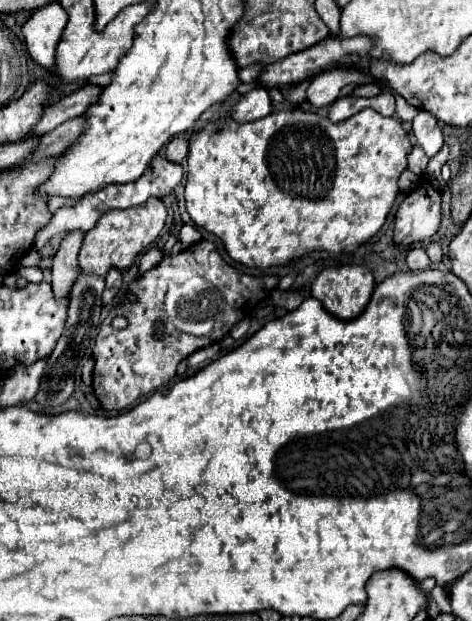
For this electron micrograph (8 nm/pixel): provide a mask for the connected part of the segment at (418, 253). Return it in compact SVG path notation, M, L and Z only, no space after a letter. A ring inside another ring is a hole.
M422 247L410 249L408 255L406 255L406 263L408 263L408 267L412 271L424 271L424 269L430 267L430 259L428 259L428 255L426 255L426 251Z

